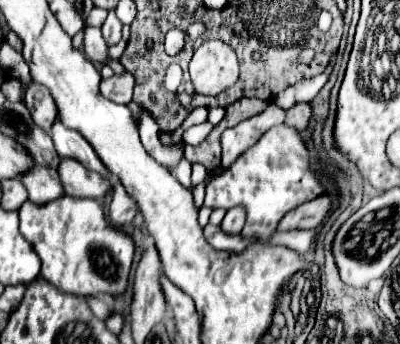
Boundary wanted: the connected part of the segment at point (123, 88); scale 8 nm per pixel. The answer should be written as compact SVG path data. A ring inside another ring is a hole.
M128 72L124 76L112 76L100 82L102 96L116 104L128 104L132 100L132 88L134 88L134 80L132 74Z

